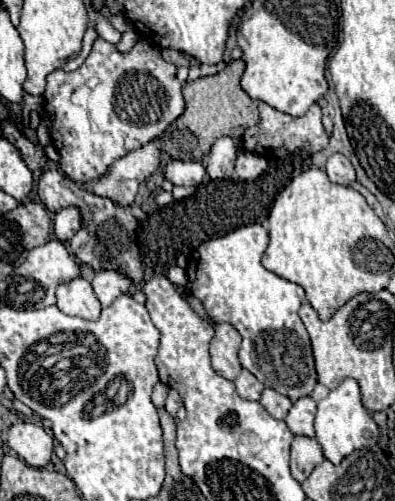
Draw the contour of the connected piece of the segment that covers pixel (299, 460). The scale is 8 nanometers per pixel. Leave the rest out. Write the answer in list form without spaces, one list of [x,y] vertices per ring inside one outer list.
[[[295,437],[291,445],[291,475],[295,481],[303,483],[309,473],[323,461],[319,443],[311,437]]]

